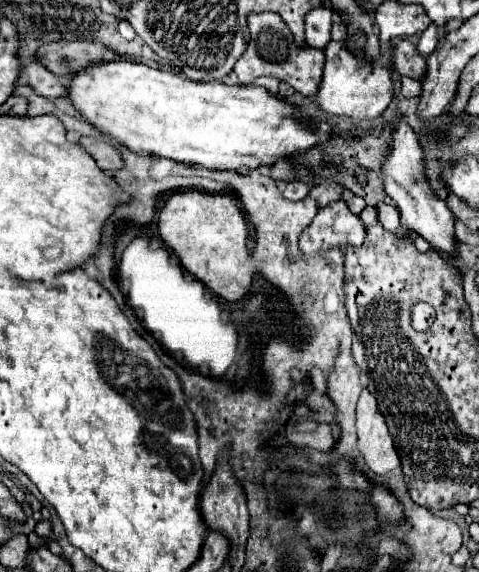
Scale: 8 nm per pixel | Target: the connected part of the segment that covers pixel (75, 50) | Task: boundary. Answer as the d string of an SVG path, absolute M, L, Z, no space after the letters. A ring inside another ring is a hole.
M86 40L46 42L36 52L36 60L40 64L44 64L56 76L72 74L72 72L88 66L94 60L118 60L118 58L134 60L130 56L120 56L118 52L112 52L112 50L104 48L102 44L86 42Z

